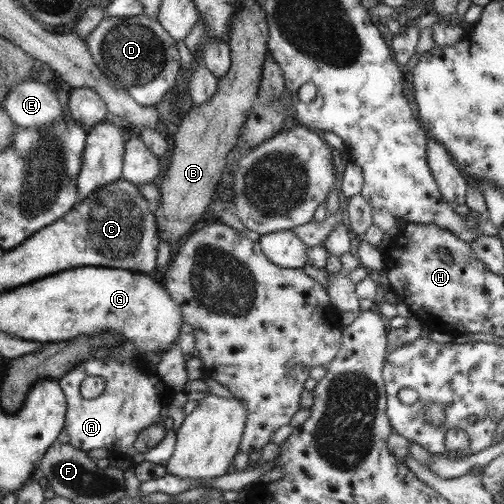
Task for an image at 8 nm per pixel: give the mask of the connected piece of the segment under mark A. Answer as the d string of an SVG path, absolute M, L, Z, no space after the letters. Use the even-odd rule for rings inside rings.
M124 341L121 345L122 349L116 356L79 361L56 380L66 400L63 429L69 435L68 443L84 453L95 448L106 448L109 452L119 452L131 462L147 461L157 465L164 464L174 449L176 435L172 429L167 430L164 438L145 454L137 452L133 443L142 430L168 418L167 406L175 392L163 386L154 373L144 374L144 366L138 366L143 354L129 341ZM87 376L99 376L105 381L102 393L95 398L83 399L79 395L79 382Z

